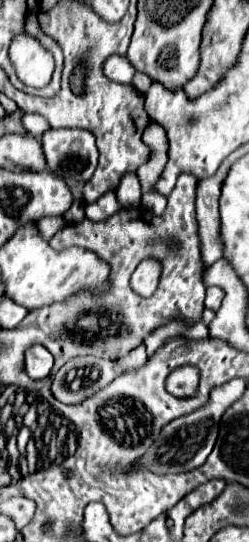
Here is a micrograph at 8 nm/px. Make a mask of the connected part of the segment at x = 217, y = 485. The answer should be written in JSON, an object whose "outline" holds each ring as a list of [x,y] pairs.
{"outline":[[[213,479],[200,485],[201,487],[201,506],[213,501],[217,496],[221,495],[226,482],[220,479]]]}

